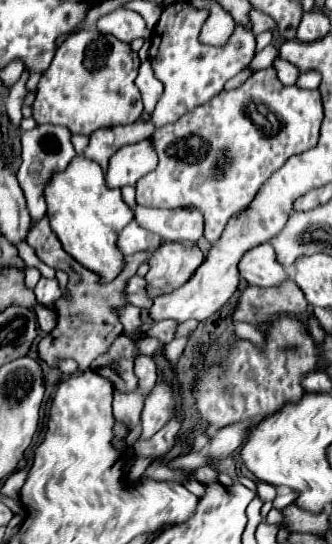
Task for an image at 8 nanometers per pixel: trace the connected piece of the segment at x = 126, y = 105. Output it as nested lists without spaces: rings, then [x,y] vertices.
[[[95,28],[81,30],[77,34],[71,34],[55,52],[55,58],[51,66],[43,72],[39,86],[37,86],[37,98],[33,102],[33,118],[37,124],[55,124],[69,128],[71,134],[83,134],[91,136],[97,128],[109,128],[109,126],[123,126],[133,124],[143,114],[141,94],[135,86],[135,78],[139,72],[139,56],[131,50],[131,44],[125,44],[117,40],[115,36],[101,34]]]

